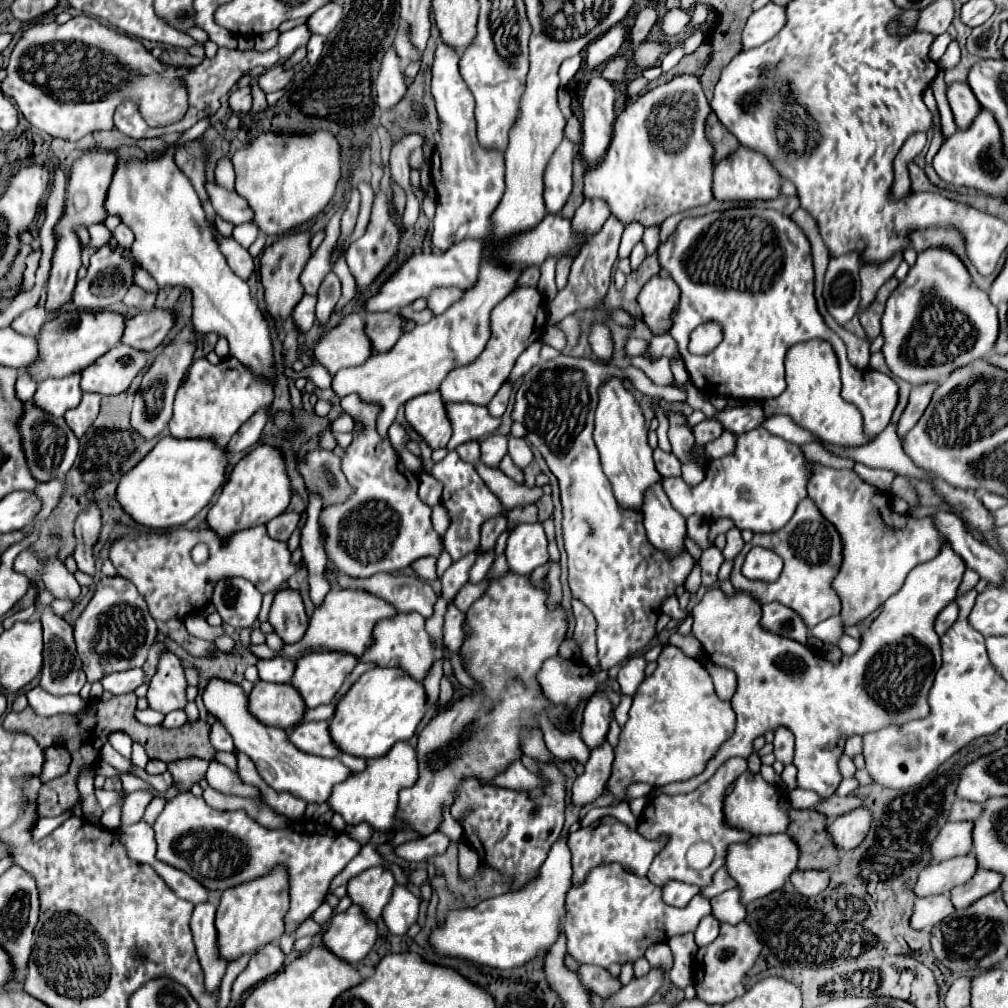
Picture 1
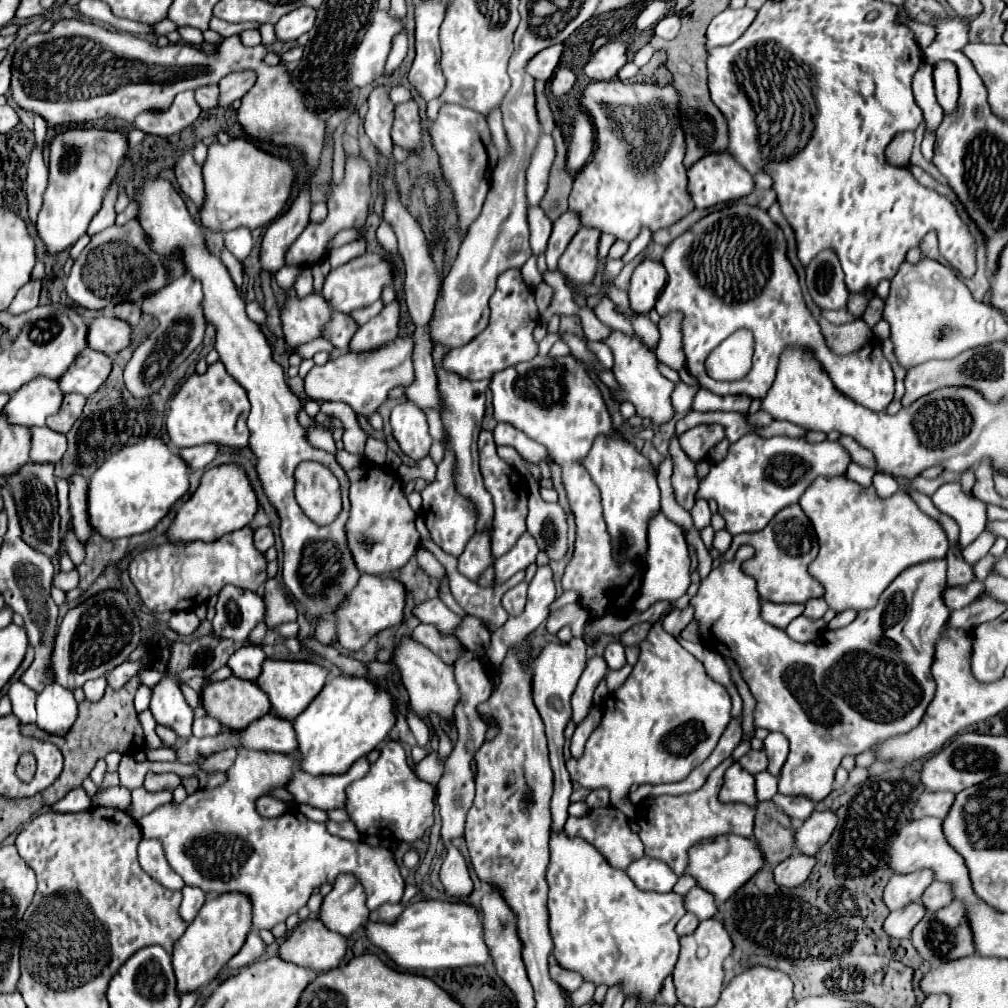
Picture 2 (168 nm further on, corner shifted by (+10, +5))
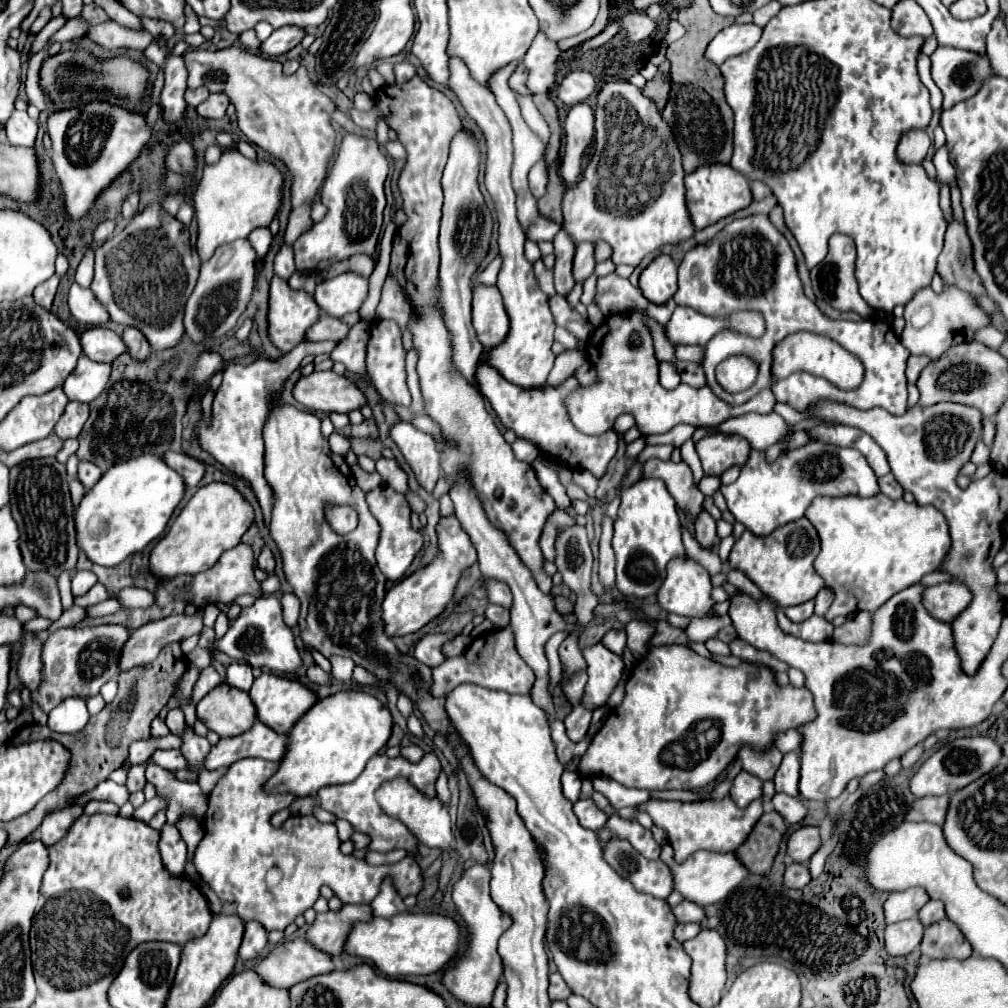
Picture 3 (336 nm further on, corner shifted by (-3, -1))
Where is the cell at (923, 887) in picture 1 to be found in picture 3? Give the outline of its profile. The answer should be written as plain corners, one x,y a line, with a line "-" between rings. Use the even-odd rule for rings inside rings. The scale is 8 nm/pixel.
912,888
912,890
890,894
888,900
884,902
886,924
902,922
902,920
908,920
908,918
916,916
918,910
926,902
928,902
928,894
924,894
924,890
920,890
920,888

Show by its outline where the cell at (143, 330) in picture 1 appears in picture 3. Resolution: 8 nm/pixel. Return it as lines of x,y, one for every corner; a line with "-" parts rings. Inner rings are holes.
94,326
84,330
80,334
80,346
84,356
94,362
112,362
122,352
126,352
122,338
106,326

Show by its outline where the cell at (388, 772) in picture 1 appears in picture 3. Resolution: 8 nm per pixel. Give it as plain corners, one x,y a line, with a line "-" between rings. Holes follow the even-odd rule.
394,778
392,782
386,782
384,786
380,786
380,790
376,792
376,800
382,804
386,814
392,814
392,816
396,816
396,820
406,824
412,830
412,834
420,840
420,844
430,846
430,848
450,850
450,846
452,846
450,816
438,798
426,798
414,786
410,786
408,780

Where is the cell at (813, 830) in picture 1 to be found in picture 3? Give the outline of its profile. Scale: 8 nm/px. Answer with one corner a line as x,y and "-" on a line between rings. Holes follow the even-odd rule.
774,810
766,812
734,854
750,874
764,874
772,868
784,832
786,826
780,814
776,814

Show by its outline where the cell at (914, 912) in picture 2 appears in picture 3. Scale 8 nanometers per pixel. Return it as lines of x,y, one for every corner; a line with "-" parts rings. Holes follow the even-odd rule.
916,918
896,922
884,930
884,948
890,956
906,956
920,946
922,934
924,926
920,926

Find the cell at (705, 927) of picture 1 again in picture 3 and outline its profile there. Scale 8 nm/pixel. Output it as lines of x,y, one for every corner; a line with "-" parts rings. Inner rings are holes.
678,924
674,928
674,938
678,942
686,942
688,938
694,938
700,932
700,924

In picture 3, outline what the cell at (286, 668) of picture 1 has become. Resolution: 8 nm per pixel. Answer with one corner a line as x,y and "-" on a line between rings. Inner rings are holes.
232,662
228,668
226,668
226,682
238,690
244,690
248,692
254,678
252,678
252,668
248,664
242,664
242,662

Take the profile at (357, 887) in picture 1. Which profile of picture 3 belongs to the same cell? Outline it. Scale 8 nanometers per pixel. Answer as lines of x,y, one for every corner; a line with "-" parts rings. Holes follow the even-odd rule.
344,904
340,912
326,912
318,914
314,924
306,928
304,938
320,952
338,958
342,954
344,938
348,936
348,930
352,928
352,922
370,922
372,912
368,906
360,904

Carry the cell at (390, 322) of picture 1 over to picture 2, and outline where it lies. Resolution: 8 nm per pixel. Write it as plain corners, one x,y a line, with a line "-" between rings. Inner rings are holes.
333,312
331,324
325,328
325,338
339,350
349,350
349,342
357,332
357,322
343,312

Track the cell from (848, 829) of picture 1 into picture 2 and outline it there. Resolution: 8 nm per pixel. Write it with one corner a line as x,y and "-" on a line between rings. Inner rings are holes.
825,810
825,812
813,812
801,828
797,828
797,848
807,854
807,856
815,856
819,852
819,848
829,842
829,838
833,836
835,828
837,828
837,814
833,810

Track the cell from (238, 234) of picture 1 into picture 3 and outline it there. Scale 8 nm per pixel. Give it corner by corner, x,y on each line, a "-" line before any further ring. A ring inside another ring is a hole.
256,228
256,230
252,230
252,234
248,236
248,240
252,242
252,246
254,246
258,258
264,258
264,254
268,252
270,242
272,242
270,228

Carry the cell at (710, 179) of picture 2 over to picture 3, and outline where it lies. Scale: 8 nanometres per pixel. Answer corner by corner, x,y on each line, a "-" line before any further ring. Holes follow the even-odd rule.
704,164
696,168
694,172
684,176
684,186
686,186
686,208
692,218
694,230
702,230
710,224
716,224
718,220
750,206
752,202
750,180
740,172
732,170
728,164

